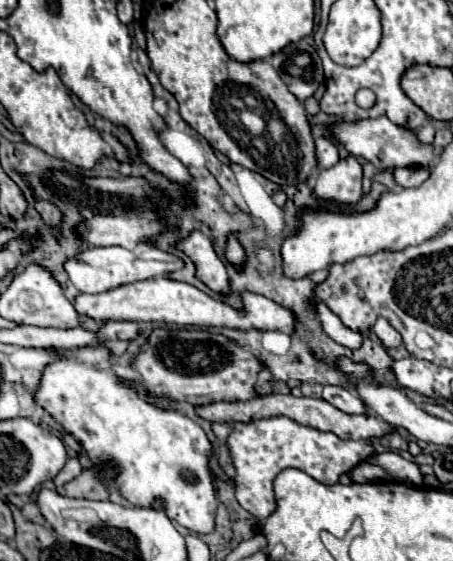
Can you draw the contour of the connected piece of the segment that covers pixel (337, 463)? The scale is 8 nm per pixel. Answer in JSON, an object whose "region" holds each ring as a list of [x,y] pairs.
{"region":[[[282,415],[252,423],[234,423],[228,447],[236,465],[236,499],[250,515],[262,521],[276,508],[272,487],[274,477],[282,469],[296,467],[324,485],[334,485],[340,481],[340,475],[350,473],[356,465],[374,455],[374,447],[368,441],[344,441],[334,433],[298,425]]]}

